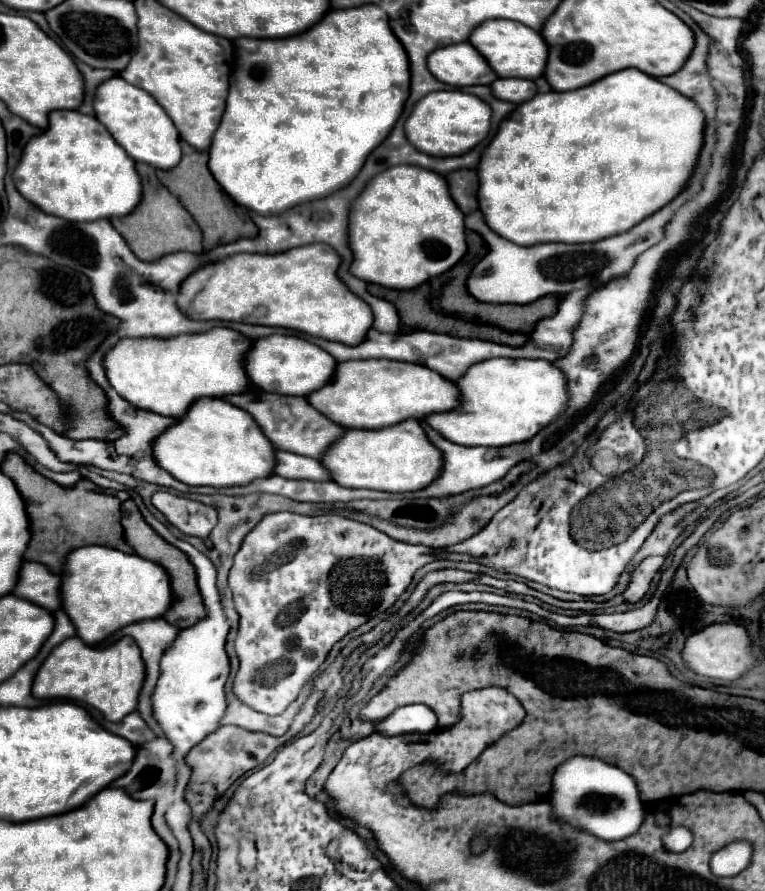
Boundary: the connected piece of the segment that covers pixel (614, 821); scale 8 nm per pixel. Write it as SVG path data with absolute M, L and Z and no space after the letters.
M574 756L558 766L552 778L550 802L558 820L566 820L568 824L574 824L606 842L634 834L648 810L648 806L640 800L636 782L630 774L598 758L586 756Z

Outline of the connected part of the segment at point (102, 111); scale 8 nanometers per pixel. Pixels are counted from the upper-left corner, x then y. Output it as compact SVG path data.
M116 76L98 86L98 94L94 98L96 118L110 130L114 140L136 160L144 162L152 168L172 170L180 156L180 138L178 130L164 112L164 108L142 88L128 84L124 78Z

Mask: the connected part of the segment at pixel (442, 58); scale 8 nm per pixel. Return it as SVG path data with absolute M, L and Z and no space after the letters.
M454 44L450 48L440 48L440 52L430 54L430 72L450 86L474 86L492 84L498 74L490 68L486 58L470 44Z

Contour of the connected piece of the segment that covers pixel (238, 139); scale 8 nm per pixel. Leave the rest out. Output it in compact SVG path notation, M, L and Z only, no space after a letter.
M366 4L366 8L352 8L352 10L330 10L310 32L304 32L302 36L286 38L286 40L254 40L254 38L238 38L236 42L236 70L230 84L230 94L226 100L226 110L220 122L220 128L214 134L212 146L210 146L210 172L220 182L220 186L226 190L226 194L240 206L254 210L260 216L274 216L284 214L300 204L322 200L338 188L348 186L358 172L362 170L366 158L374 148L378 148L392 132L394 124L398 122L404 102L410 94L410 64L406 50L402 48L400 40L394 36L390 28L390 20L382 8Z

